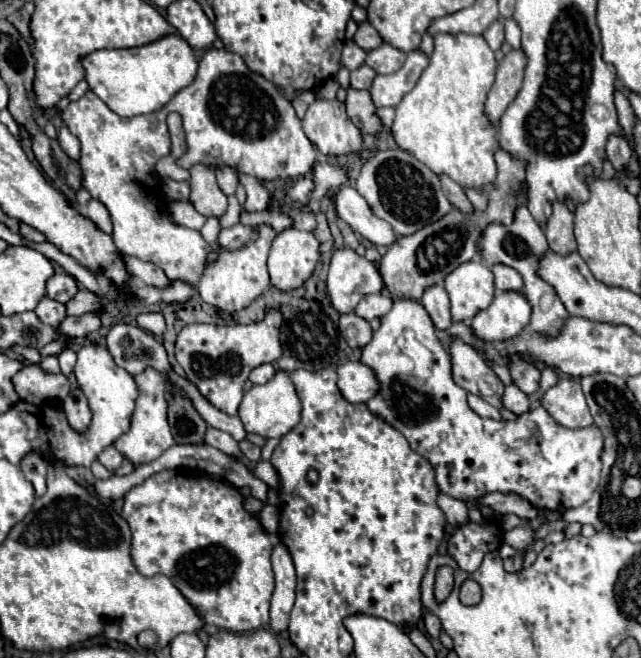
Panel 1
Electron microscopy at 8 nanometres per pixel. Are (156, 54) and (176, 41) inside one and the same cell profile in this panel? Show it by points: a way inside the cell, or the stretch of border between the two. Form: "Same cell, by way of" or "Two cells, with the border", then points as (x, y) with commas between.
Same cell, by way of (161, 48)

